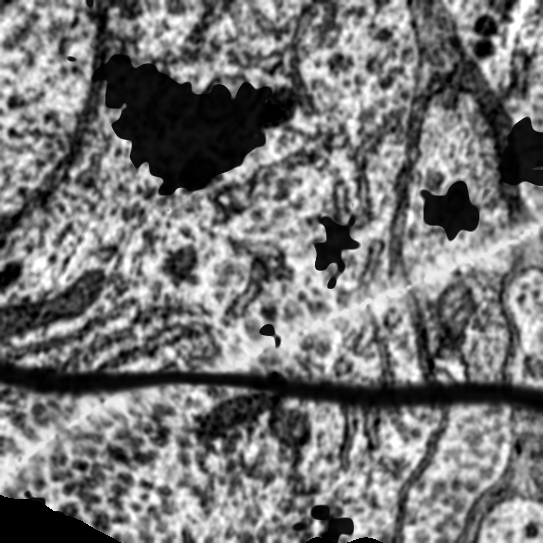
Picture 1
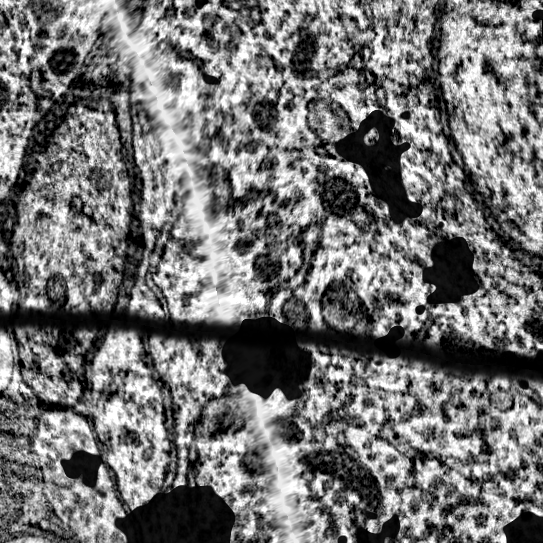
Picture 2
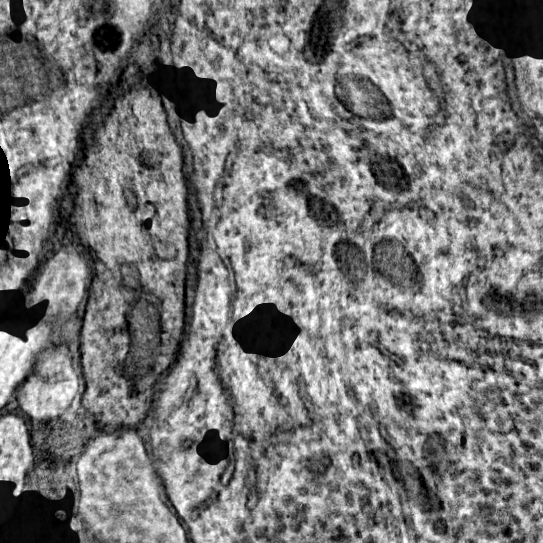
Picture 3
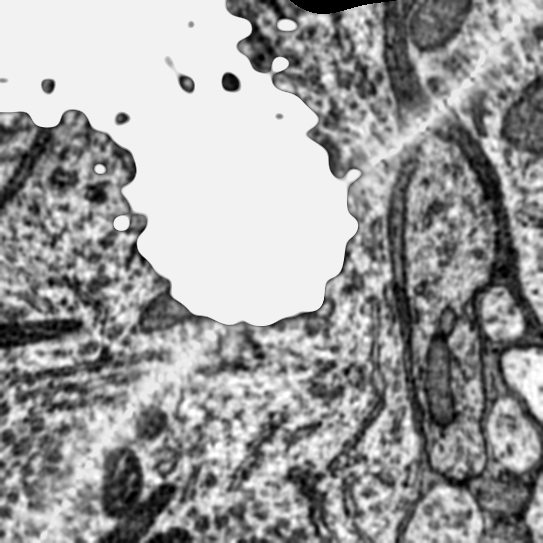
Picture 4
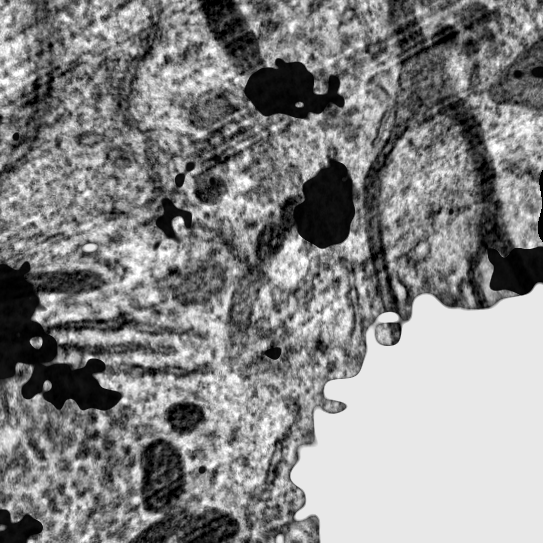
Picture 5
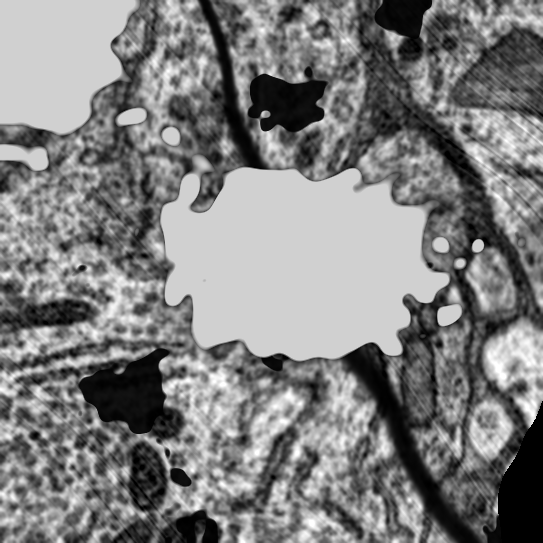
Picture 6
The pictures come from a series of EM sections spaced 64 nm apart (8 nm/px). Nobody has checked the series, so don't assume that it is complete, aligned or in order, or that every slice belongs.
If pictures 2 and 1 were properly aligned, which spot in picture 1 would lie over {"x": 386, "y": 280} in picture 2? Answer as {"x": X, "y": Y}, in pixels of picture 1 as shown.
{"x": 147, "y": 239}

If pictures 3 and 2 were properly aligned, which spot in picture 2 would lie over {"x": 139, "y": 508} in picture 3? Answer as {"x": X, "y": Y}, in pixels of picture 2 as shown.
{"x": 97, "y": 502}

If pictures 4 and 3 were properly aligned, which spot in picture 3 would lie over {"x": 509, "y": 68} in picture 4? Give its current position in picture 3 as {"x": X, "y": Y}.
{"x": 61, "y": 26}

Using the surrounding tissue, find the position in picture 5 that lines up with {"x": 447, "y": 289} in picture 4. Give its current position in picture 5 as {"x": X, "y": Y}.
{"x": 437, "y": 259}

